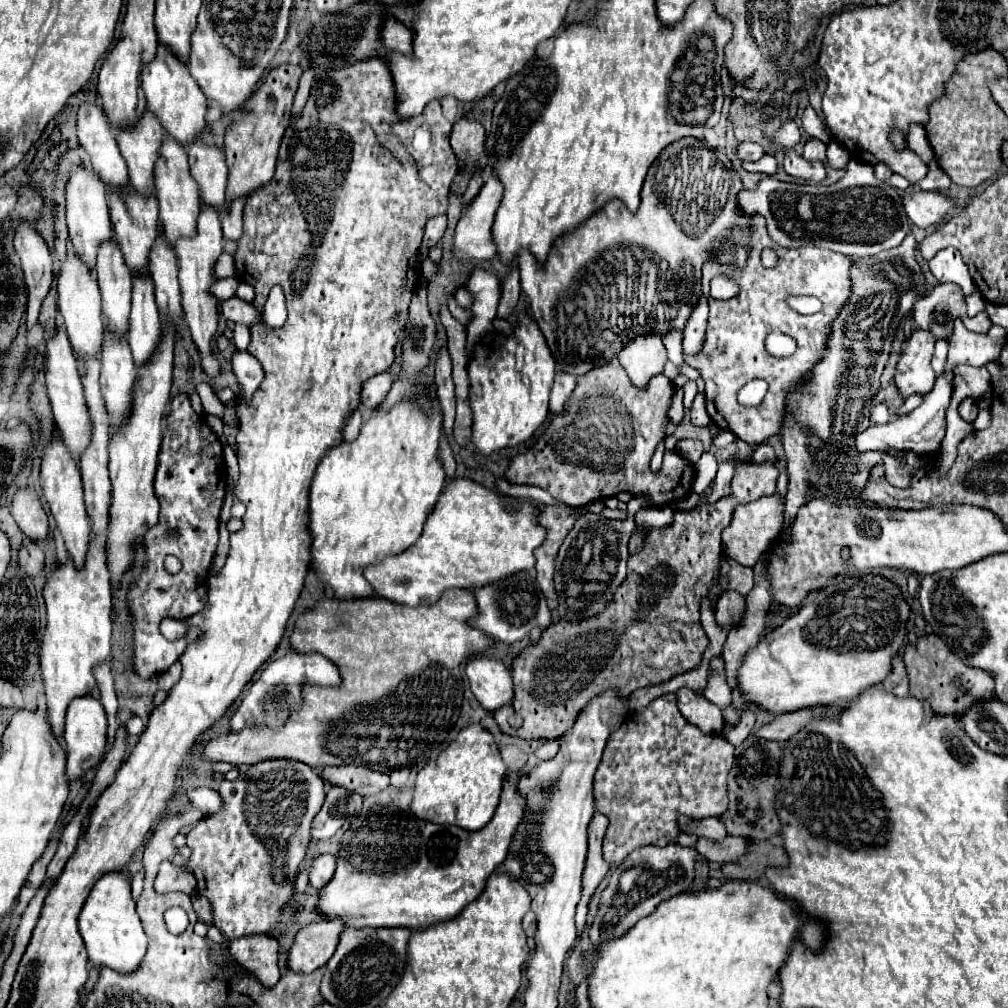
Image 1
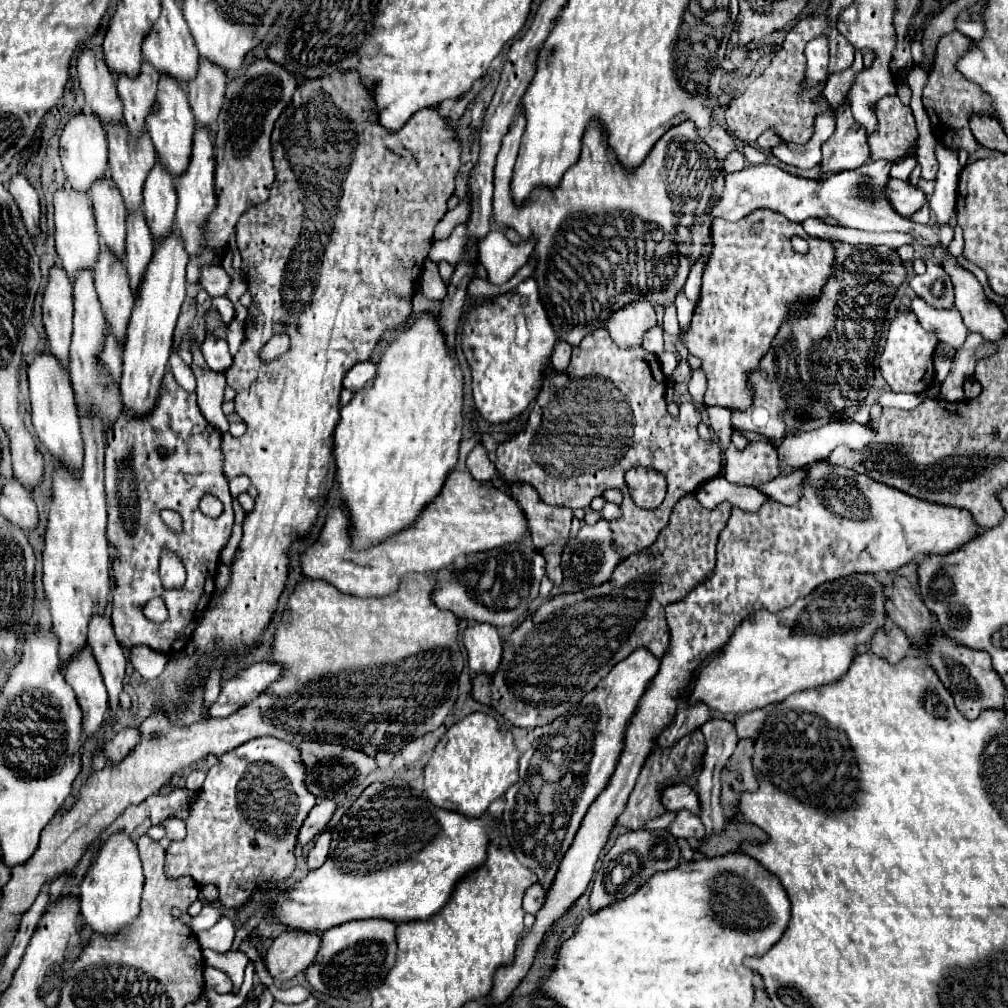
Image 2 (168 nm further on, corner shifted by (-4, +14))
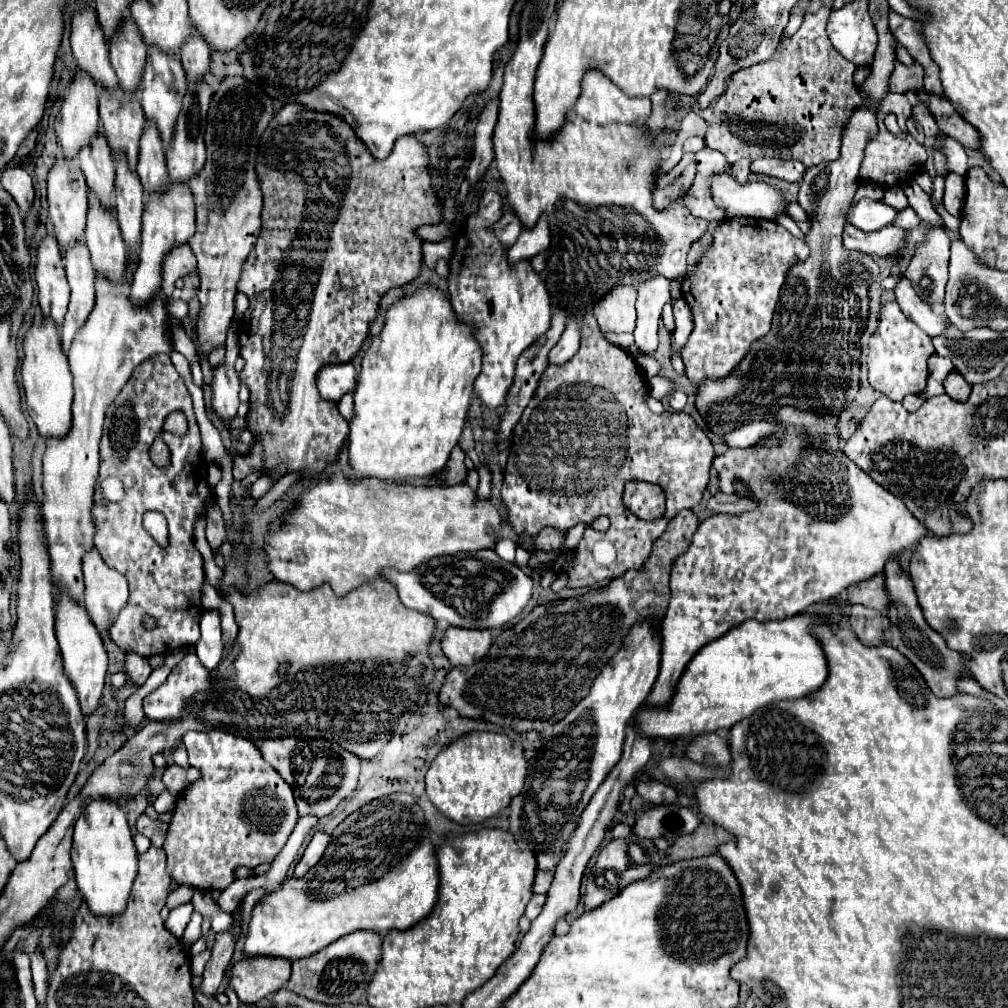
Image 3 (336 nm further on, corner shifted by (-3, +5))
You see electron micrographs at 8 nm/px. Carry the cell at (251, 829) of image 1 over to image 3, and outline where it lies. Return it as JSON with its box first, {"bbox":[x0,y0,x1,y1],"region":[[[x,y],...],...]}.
{"bbox":[165,729,299,891],"region":[[[213,729],[213,731],[189,731],[183,735],[183,743],[187,747],[187,753],[189,753],[189,763],[191,767],[197,767],[201,769],[203,773],[203,779],[193,783],[191,787],[187,787],[179,799],[177,799],[177,807],[175,807],[175,813],[173,813],[173,819],[169,823],[169,835],[165,839],[165,853],[167,853],[167,873],[169,877],[175,881],[175,885],[187,885],[187,887],[193,887],[193,889],[201,889],[201,891],[223,891],[227,885],[231,885],[235,881],[235,869],[239,867],[247,867],[247,869],[257,869],[259,865],[267,865],[273,861],[273,857],[281,851],[281,847],[285,845],[287,837],[291,835],[295,823],[299,821],[299,813],[297,813],[297,805],[295,805],[295,797],[293,797],[293,789],[291,785],[281,779],[281,775],[263,759],[259,747],[251,741],[251,739],[243,739],[243,737],[237,737],[233,733],[225,733],[225,731],[219,731],[219,729]]]}

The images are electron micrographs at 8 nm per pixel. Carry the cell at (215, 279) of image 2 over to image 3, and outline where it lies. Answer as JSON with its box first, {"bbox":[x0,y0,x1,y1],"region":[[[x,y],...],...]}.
{"bbox":[163,245,197,297],"region":[[[181,245],[177,249],[173,249],[167,257],[165,257],[165,269],[163,269],[163,279],[165,279],[165,289],[167,289],[167,297],[173,293],[173,285],[179,277],[187,277],[191,271],[197,269],[197,259],[193,255],[193,251],[189,249],[189,245]]]}

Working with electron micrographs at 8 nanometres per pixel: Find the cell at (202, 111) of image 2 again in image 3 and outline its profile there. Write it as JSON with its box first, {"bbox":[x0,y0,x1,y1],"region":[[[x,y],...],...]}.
{"bbox":[181,31,211,83],"region":[[[195,31],[181,49],[181,63],[189,83],[203,81],[211,73],[211,49]]]}

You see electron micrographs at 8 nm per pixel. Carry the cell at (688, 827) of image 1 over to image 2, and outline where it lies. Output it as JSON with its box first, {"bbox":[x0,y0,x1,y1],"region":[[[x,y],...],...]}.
{"bbox":[660,784,700,814],"region":[[[670,784],[664,786],[660,792],[660,800],[666,810],[678,812],[678,810],[690,810],[694,814],[700,812],[700,802],[698,794],[688,786],[688,784]]]}

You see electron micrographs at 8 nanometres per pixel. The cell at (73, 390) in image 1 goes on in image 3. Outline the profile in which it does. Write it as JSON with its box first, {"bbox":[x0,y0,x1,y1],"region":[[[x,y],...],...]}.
{"bbox":[35,233,69,327],"region":[[[51,233],[41,241],[37,249],[35,279],[37,279],[37,289],[39,289],[37,291],[39,307],[43,315],[53,319],[53,323],[61,327],[65,321],[67,307],[69,307],[69,285],[67,285],[59,245]]]}

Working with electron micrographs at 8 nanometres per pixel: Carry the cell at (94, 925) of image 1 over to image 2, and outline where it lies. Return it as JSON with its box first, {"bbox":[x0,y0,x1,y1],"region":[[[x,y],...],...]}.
{"bbox":[80,830,144,934],"region":[[[116,830],[102,842],[94,864],[88,868],[80,884],[82,918],[90,924],[92,930],[100,934],[118,932],[120,926],[130,924],[130,920],[138,916],[142,884],[144,884],[144,874],[142,874],[142,864],[140,864],[136,842],[132,842],[128,832]]]}

